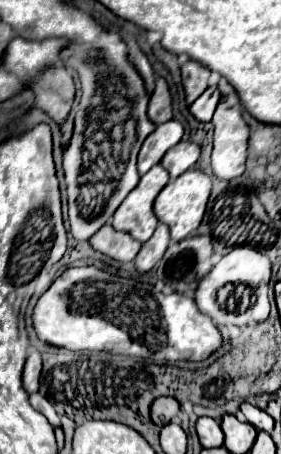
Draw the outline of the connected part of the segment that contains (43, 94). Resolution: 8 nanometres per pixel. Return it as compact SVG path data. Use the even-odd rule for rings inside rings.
M56 66L44 72L32 82L38 108L46 112L62 132L62 150L66 150L72 136L72 102L74 102L74 80L64 66Z

